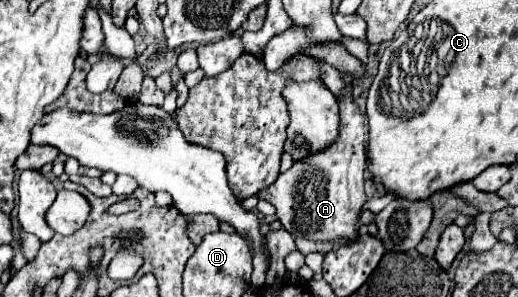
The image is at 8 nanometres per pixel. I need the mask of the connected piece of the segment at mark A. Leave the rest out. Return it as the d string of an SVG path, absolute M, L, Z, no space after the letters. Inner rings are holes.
M343 74L343 78L347 82L347 98L339 100L339 106L341 106L339 140L331 148L293 164L287 172L279 174L279 178L271 186L267 186L265 190L257 194L259 198L269 200L277 208L277 218L281 220L283 228L299 238L309 238L309 240L333 240L333 238L353 240L357 238L357 218L365 204L363 182L365 182L365 162L367 162L367 150L365 150L367 126L365 126L365 118L361 116L361 112L357 110L351 98L351 78L347 74Z

